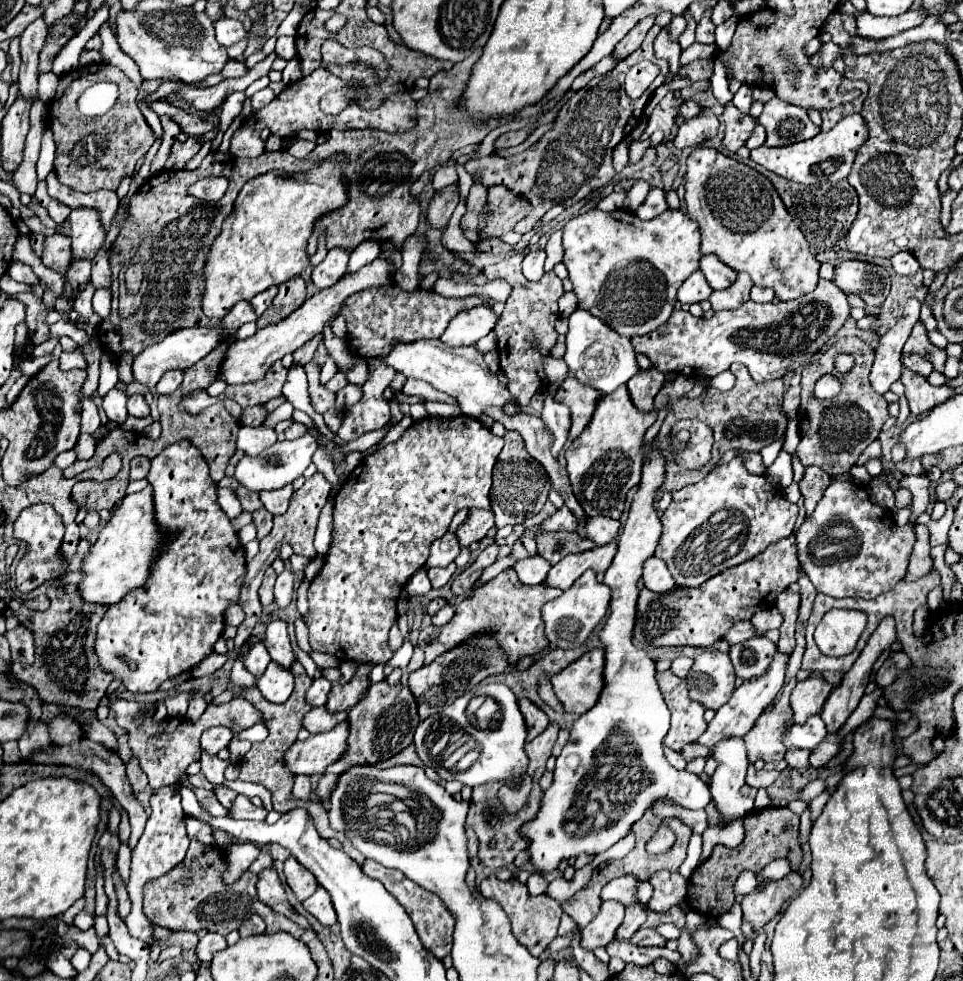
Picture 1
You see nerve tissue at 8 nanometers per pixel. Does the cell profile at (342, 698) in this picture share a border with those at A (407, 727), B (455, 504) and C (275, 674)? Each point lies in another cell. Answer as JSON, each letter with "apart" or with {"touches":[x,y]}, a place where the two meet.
{"A":{"touches":[361,698]},"B":{"touches":[366,663]},"C":"apart"}

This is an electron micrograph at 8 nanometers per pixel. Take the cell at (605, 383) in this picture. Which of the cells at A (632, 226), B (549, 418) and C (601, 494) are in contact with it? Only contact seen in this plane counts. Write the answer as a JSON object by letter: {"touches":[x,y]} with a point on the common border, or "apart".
{"A":{"touches":[604,323]},"B":"apart","C":{"touches":[615,390]}}

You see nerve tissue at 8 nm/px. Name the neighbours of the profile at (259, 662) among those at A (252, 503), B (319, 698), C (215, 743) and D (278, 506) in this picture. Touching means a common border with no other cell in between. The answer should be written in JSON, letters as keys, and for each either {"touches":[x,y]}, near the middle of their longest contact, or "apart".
{"A":"apart","B":"apart","C":"apart","D":"apart"}

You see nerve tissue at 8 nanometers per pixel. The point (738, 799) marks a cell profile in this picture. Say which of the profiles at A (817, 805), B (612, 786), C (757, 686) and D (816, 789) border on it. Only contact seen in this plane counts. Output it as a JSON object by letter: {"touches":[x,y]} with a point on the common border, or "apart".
{"A":"apart","B":{"touches":[709,792]},"C":{"touches":[726,739]},"D":"apart"}

